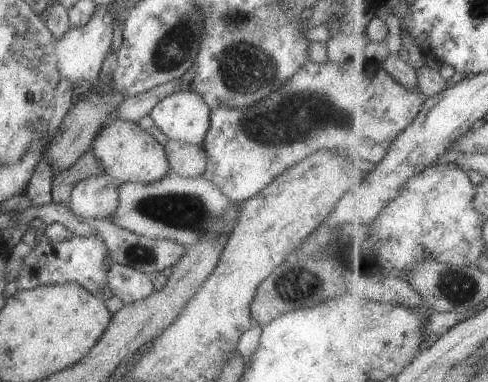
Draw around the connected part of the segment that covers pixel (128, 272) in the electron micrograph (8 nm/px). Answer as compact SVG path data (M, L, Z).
M110 263L108 268L106 286L123 305L142 300L153 291L152 282L146 273L114 263Z

